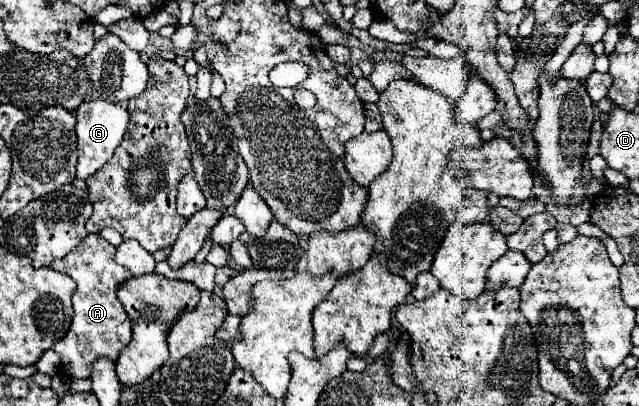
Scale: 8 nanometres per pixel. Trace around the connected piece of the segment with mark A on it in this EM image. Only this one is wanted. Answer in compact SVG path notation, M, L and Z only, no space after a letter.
M90 233L84 237L84 241L68 253L64 259L54 261L52 269L72 277L78 285L72 303L74 303L74 317L70 323L70 329L66 337L62 337L52 349L60 357L60 369L62 375L68 379L88 379L94 359L108 357L116 361L118 353L128 345L130 341L130 317L126 315L122 303L116 297L116 289L132 277L128 269L118 265L114 261L116 247L110 245L106 239L102 239L98 233Z

